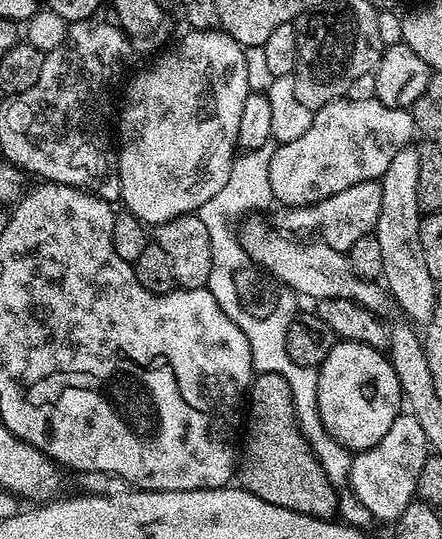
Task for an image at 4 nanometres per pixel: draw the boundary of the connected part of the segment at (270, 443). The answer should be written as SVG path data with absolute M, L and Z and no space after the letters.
M258 373L252 379L247 400L249 422L237 458L240 487L266 503L312 518L332 519L339 494L299 429L288 381L279 373Z

